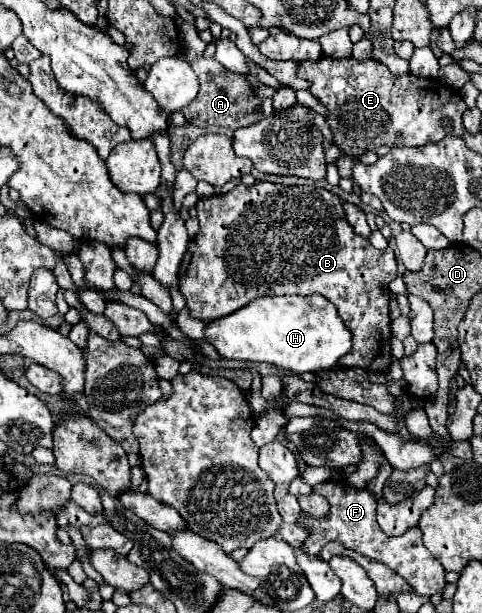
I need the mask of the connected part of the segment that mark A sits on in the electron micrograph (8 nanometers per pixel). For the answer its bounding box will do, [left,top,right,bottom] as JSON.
[182,57,274,131]

